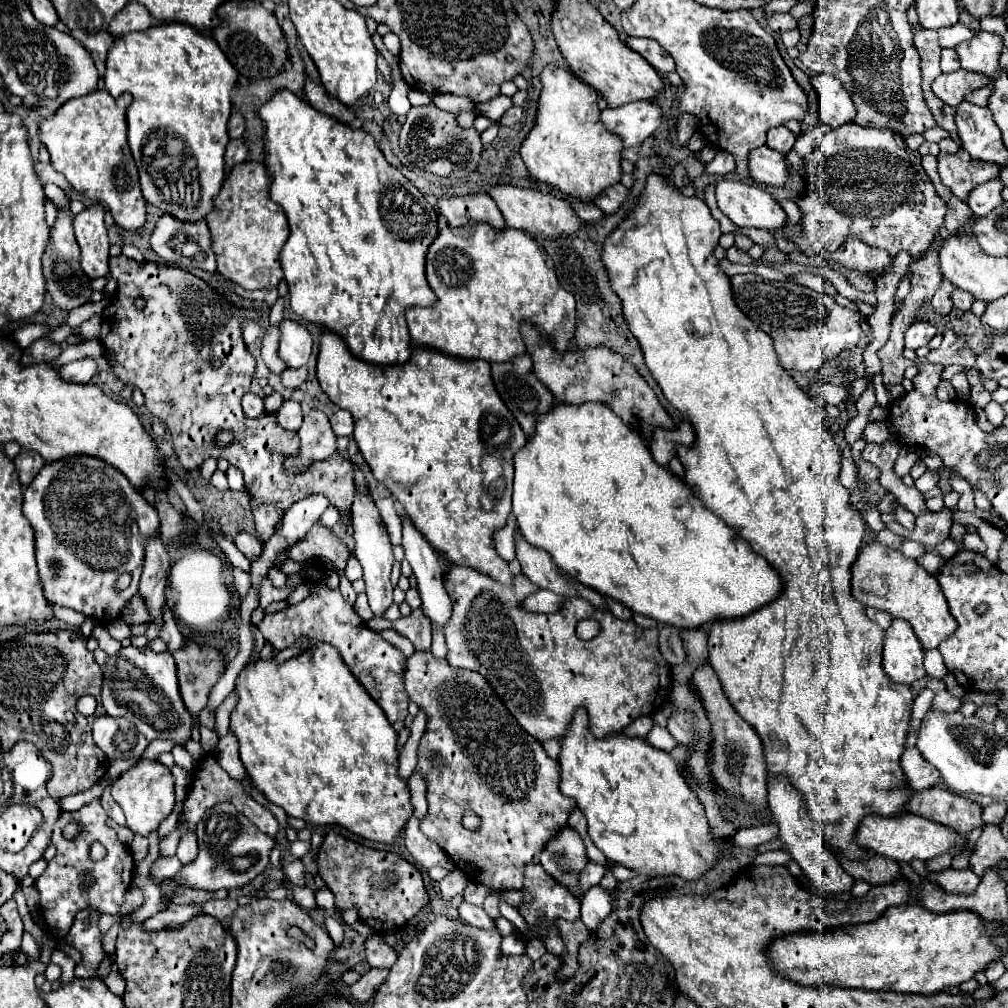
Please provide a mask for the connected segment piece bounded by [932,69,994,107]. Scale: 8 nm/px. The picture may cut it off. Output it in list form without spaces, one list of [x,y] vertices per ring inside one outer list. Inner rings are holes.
[[[958,69],[954,73],[942,73],[934,83],[932,83],[932,91],[948,105],[956,107],[956,103],[962,103],[966,99],[966,95],[974,89],[992,85],[994,79],[984,79],[984,75],[976,75],[972,71],[964,71]]]

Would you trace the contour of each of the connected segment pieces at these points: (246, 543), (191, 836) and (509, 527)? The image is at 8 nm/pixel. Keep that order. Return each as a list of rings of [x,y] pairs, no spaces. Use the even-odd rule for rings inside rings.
[[[238,533],[238,535],[234,537],[234,545],[236,545],[250,561],[256,561],[256,559],[260,557],[260,551],[264,549],[264,543],[262,543],[258,537],[250,535],[250,533]]]
[[[184,833],[184,837],[180,837],[180,843],[178,843],[178,851],[176,851],[176,857],[186,865],[190,861],[196,859],[196,853],[198,853],[198,845],[196,845],[196,833]]]
[[[510,513],[508,517],[508,523],[496,531],[496,535],[492,535],[492,541],[494,541],[494,547],[496,551],[500,553],[500,557],[504,561],[514,561],[516,559],[516,547],[514,547],[514,529],[516,529],[516,519],[514,515]]]

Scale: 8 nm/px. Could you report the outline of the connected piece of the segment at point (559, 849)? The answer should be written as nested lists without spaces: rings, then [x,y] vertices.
[[[564,825],[544,847],[540,865],[550,873],[562,887],[566,887],[576,899],[584,897],[580,891],[580,871],[588,865],[584,843],[570,825]]]

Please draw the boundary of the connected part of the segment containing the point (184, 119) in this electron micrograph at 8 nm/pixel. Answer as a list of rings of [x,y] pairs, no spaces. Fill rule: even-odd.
[[[166,23],[146,31],[118,35],[108,51],[104,75],[106,91],[112,97],[124,91],[132,95],[132,103],[126,111],[128,143],[138,165],[144,199],[182,221],[204,219],[208,211],[214,211],[212,197],[216,197],[224,181],[224,151],[230,141],[226,123],[232,111],[230,91],[238,79],[236,69],[224,59],[224,53],[210,35],[202,35],[186,23]]]

